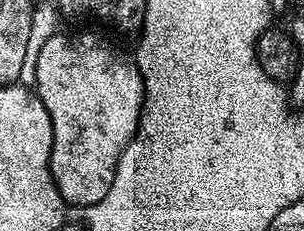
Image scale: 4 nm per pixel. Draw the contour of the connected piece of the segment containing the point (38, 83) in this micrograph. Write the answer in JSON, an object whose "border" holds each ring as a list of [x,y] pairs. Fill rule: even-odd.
{"border":[[[56,31],[49,39],[45,39],[45,47],[41,47],[41,55],[37,55],[37,79],[35,80],[33,89],[38,93],[41,103],[45,103],[45,111],[49,111],[49,119],[53,123],[53,151],[51,152],[51,170],[53,171],[53,179],[57,183],[57,187],[61,191],[63,200],[68,206],[83,205],[82,207],[90,207],[101,203],[101,199],[105,199],[105,191],[109,191],[109,183],[113,183],[113,175],[117,171],[117,163],[121,159],[121,155],[125,151],[125,147],[133,139],[133,135],[139,126],[139,116],[143,110],[143,80],[139,74],[139,69],[135,66],[134,60],[130,56],[127,57],[117,50],[111,49],[111,45],[103,37],[98,37],[95,33],[63,33],[64,31]]]}

